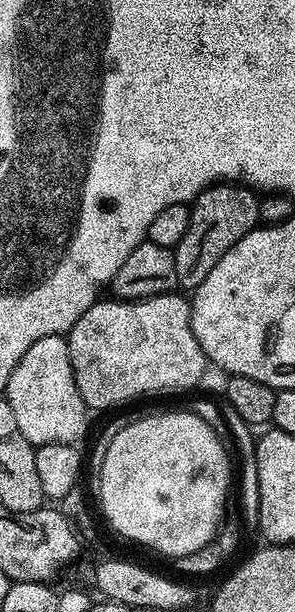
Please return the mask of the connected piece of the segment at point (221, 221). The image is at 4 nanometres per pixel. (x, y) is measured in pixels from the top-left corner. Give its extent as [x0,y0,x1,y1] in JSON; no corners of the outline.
[174,183,259,291]

